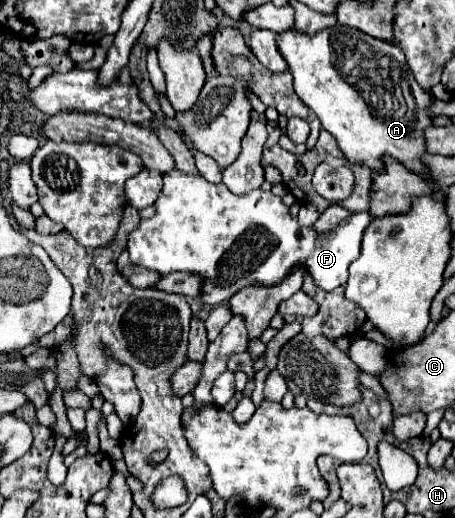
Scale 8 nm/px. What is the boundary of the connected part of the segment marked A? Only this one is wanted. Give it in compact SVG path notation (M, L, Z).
M334 25L314 35L304 35L292 27L284 33L276 33L276 45L288 63L288 71L292 73L296 95L320 119L322 127L332 137L336 137L342 153L350 163L364 163L372 171L382 171L382 155L388 153L414 173L426 173L420 157L426 153L424 129L432 125L432 119L426 113L432 97L416 83L400 47L378 41L344 25Z

